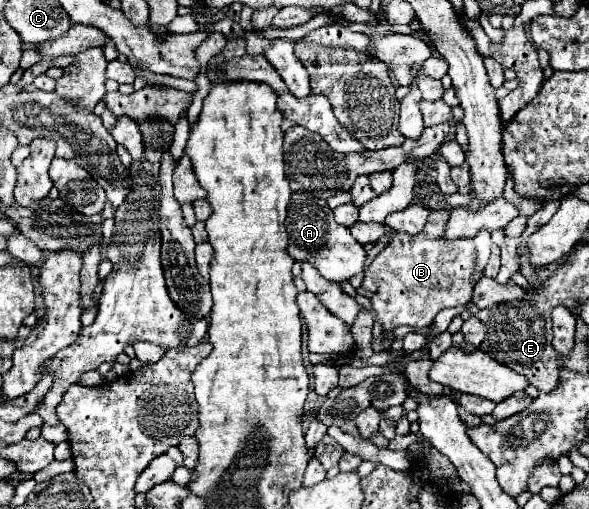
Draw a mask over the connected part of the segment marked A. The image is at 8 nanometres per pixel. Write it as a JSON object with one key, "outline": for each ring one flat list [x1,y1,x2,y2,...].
{"outline":[[293,191,285,227,289,233,287,253,297,261,311,263,325,279,341,285,365,269,367,251,351,237,347,227,333,221,333,211,329,209,327,199]]}

